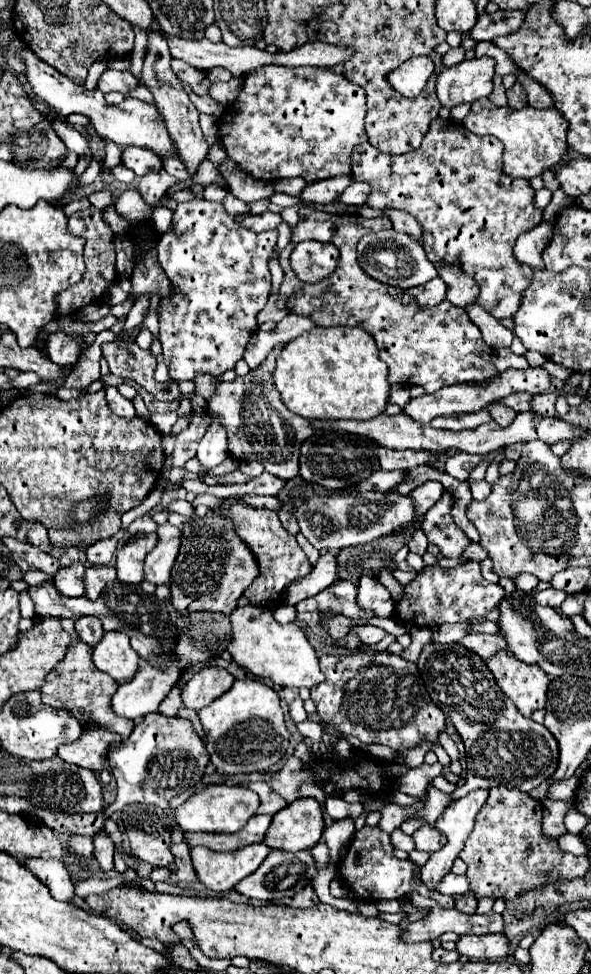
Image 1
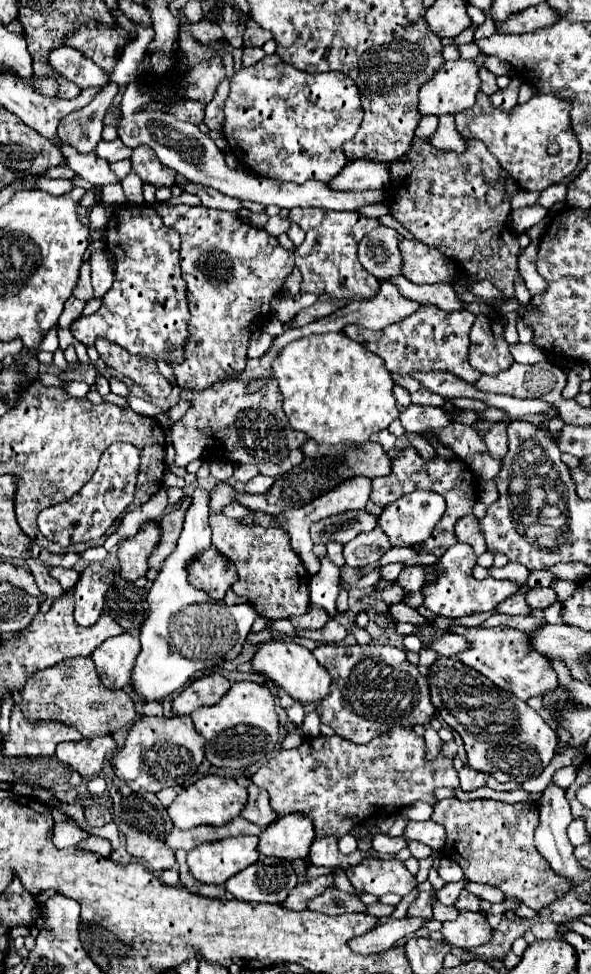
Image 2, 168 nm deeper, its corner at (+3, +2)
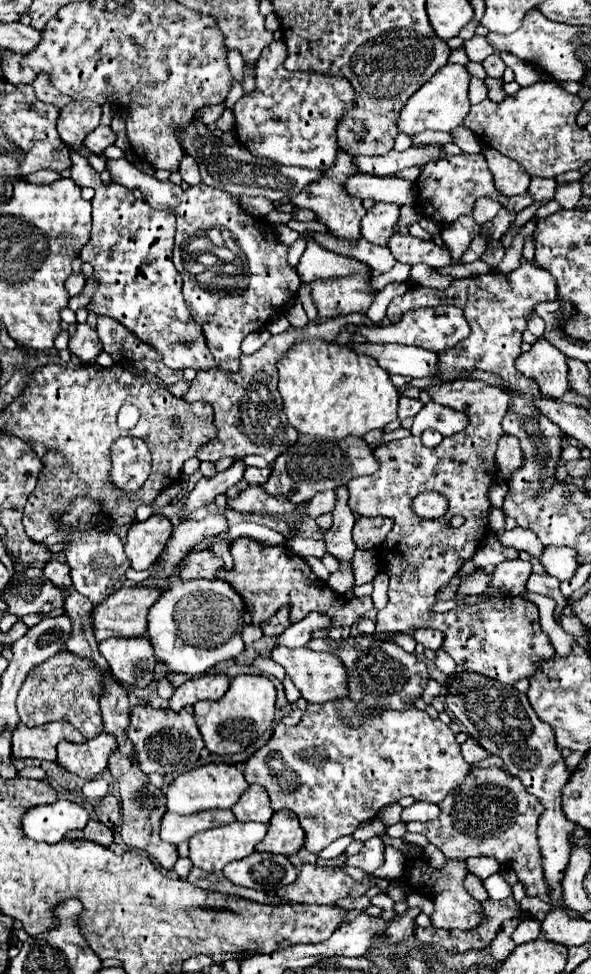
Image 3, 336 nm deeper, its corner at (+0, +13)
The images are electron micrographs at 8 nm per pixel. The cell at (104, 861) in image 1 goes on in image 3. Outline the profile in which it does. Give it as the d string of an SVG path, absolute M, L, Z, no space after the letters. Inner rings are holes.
M91 818L85 828L75 830L75 832L67 832L67 838L69 840L91 840L91 842L97 842L97 844L109 848L113 842L113 830L107 828L103 822Z

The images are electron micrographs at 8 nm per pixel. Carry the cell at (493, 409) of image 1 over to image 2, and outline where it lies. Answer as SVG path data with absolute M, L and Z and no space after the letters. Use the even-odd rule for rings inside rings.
M498 421L490 427L488 435L484 435L484 441L488 445L488 451L492 457L502 459L508 451L508 435L506 435L506 423Z

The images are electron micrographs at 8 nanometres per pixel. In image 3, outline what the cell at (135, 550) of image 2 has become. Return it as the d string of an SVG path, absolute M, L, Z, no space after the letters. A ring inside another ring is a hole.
M153 514L145 522L137 522L127 532L125 554L135 570L147 570L161 556L167 540L173 534L173 524L163 514Z

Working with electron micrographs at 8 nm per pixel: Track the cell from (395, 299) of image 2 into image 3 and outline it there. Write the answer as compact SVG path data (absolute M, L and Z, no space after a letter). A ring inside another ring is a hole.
M349 314L349 316L339 316L339 318L331 318L331 320L321 320L317 318L317 322L309 322L307 328L297 330L297 328L289 328L283 334L271 336L265 346L261 350L257 350L255 354L249 356L241 356L241 368L235 376L231 376L231 372L219 372L219 370L199 370L195 380L191 382L191 388L187 390L187 394L183 396L187 402L193 400L205 400L213 406L215 410L215 426L217 426L217 440L209 442L203 446L203 450L197 454L197 458L201 462L217 462L221 458L245 458L249 454L259 454L263 456L269 464L275 462L275 458L285 452L291 444L295 444L295 440L299 438L299 434L295 432L295 428L291 428L287 424L287 416L283 416L283 400L277 392L277 372L275 372L275 362L297 342L303 340L325 340L331 342L337 338L337 334L341 330L345 330L345 324L355 324L355 326L380 326L369 320L365 314Z

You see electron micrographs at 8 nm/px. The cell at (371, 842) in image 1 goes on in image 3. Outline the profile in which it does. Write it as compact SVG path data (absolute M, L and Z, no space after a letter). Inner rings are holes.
M369 838L367 842L363 842L361 852L351 856L351 858L347 858L345 864L371 874L373 870L377 870L385 862L383 850L385 850L385 846L383 846L383 842L379 838Z

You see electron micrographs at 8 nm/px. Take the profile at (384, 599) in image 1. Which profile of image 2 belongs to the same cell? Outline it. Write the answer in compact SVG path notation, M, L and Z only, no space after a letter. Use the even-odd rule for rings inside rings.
M380 527L372 529L370 533L362 533L356 539L352 539L350 543L344 545L344 559L348 567L362 567L362 565L370 565L376 563L388 549L390 549L390 541L384 535L384 531Z

